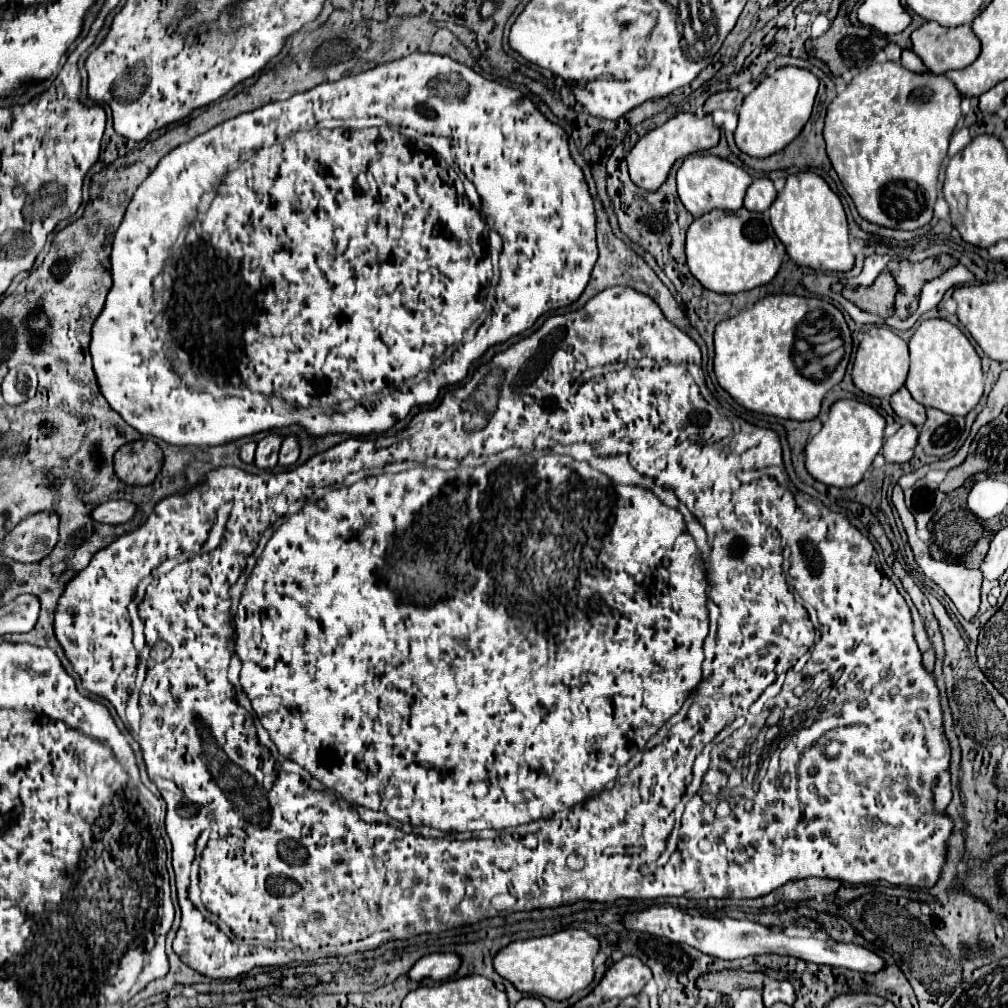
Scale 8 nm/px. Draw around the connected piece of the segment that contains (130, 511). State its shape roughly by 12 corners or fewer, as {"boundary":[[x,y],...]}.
{"boundary":[[130,501],[98,505],[90,517],[96,523],[118,525],[132,519],[136,505]]}

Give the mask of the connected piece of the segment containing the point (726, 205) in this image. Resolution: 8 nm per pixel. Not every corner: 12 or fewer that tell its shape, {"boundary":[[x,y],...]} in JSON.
{"boundary":[[690,155],[678,195],[696,217],[740,209],[752,177],[718,155]]}

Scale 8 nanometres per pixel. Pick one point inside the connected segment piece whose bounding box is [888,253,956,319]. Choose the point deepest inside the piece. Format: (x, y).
(910, 277)

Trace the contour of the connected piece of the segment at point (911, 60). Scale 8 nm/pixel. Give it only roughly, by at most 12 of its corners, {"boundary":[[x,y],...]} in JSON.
{"boundary":[[912,51],[902,53],[900,63],[914,71],[926,71]]}

